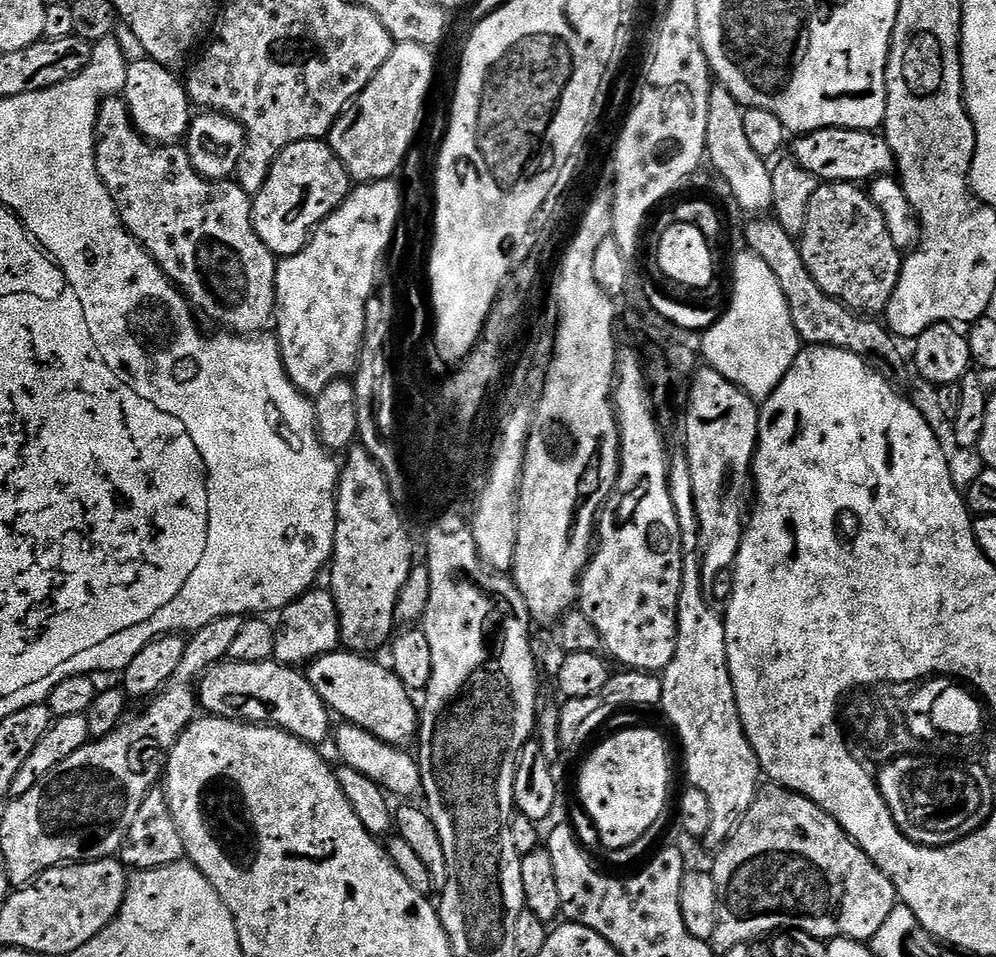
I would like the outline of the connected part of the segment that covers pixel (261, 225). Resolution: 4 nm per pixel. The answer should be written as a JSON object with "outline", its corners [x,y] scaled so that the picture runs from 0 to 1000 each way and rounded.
{"outline":[[[304,146],[286,155],[273,169],[269,184],[253,211],[253,231],[259,249],[274,268],[299,266],[308,258],[313,243],[351,204],[351,185],[332,149]]]}

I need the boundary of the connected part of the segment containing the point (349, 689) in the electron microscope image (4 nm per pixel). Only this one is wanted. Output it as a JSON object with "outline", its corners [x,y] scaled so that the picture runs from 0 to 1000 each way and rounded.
{"outline":[[[338,679],[321,685],[308,695],[309,712],[319,721],[325,737],[342,753],[358,757],[363,763],[376,767],[384,775],[410,780],[422,761],[415,724],[401,711],[393,697],[377,694],[368,684]]]}

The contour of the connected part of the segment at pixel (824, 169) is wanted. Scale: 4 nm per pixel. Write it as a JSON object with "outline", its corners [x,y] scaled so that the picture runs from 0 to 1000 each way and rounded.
{"outline":[[[826,134],[802,141],[798,146],[796,166],[800,175],[807,176],[828,191],[863,192],[893,183],[899,177],[897,158],[893,148],[881,137],[857,137],[855,134]]]}

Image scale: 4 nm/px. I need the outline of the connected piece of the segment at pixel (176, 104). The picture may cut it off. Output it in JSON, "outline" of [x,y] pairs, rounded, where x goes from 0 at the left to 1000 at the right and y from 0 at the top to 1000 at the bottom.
{"outline":[[[148,61],[134,62],[129,69],[127,90],[122,97],[129,106],[129,118],[141,141],[150,148],[169,153],[186,141],[195,120],[191,112],[188,91],[176,79],[172,70],[160,67]]]}

